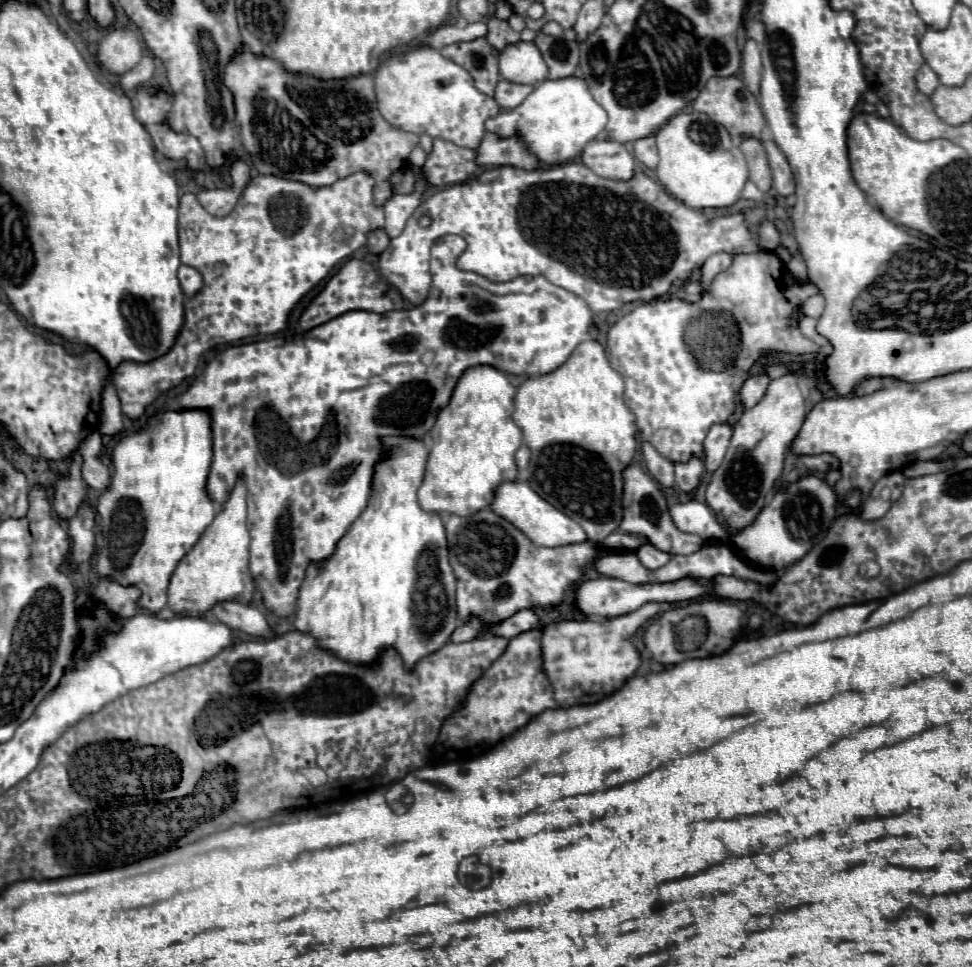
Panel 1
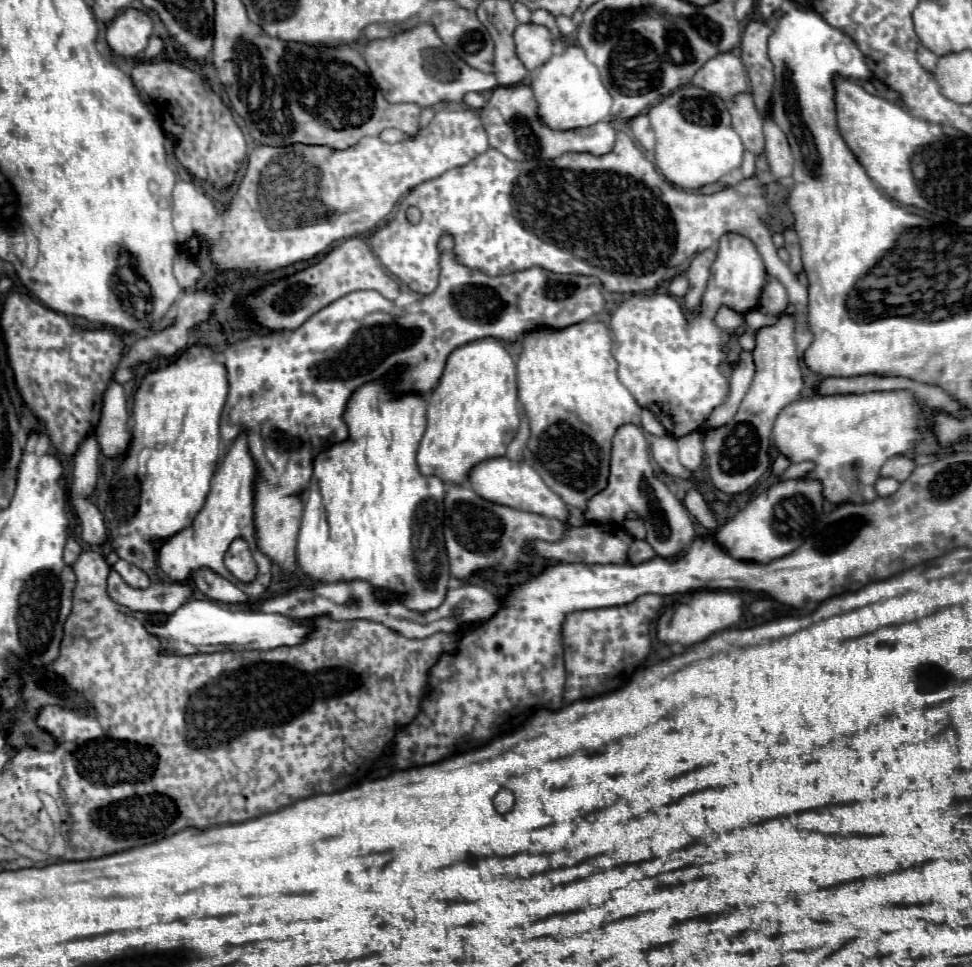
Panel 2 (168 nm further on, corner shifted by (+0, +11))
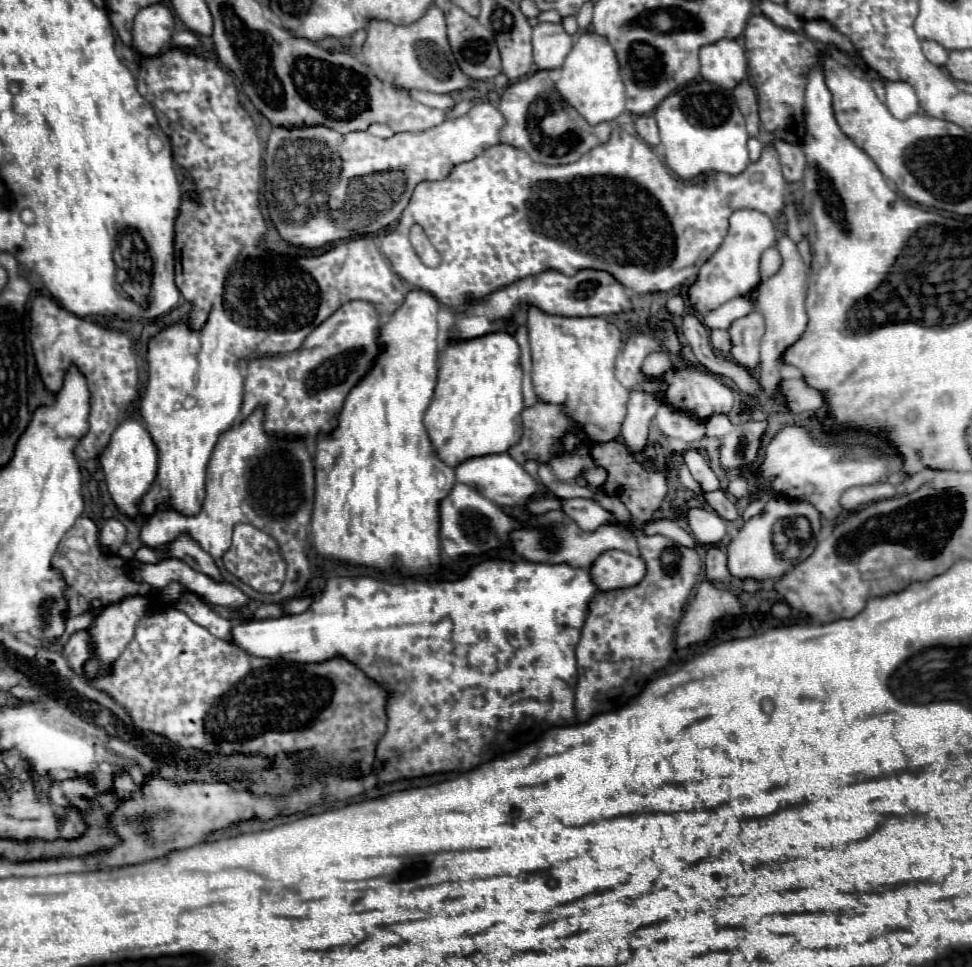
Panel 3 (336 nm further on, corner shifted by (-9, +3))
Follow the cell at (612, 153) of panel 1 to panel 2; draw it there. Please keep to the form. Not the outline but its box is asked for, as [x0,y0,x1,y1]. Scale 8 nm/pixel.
[481,85,617,161]

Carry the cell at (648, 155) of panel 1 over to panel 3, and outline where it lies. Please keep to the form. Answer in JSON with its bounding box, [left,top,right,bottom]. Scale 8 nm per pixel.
[634,115,660,147]

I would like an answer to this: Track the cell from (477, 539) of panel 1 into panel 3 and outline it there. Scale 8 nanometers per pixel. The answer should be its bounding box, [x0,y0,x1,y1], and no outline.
[440,483,524,561]

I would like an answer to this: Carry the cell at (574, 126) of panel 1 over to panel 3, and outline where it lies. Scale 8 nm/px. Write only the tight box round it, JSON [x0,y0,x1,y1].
[556,33,624,125]

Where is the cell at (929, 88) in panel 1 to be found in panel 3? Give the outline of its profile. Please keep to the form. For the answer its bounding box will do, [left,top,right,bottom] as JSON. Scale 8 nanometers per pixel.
[922,41,948,67]

